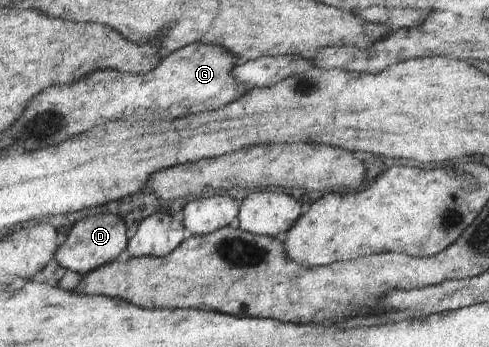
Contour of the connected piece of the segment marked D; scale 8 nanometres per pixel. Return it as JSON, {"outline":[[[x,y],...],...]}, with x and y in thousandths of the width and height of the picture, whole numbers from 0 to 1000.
{"outline":[[[204,617],[170,625],[153,643],[137,692],[117,715],[112,749],[121,767],[174,793],[194,775],[239,752],[243,732],[260,715],[260,637],[241,617]]]}

